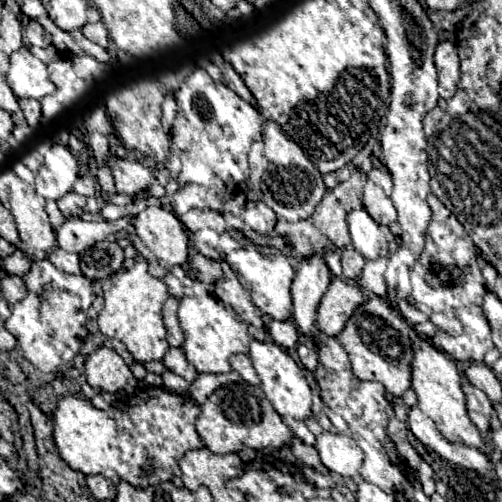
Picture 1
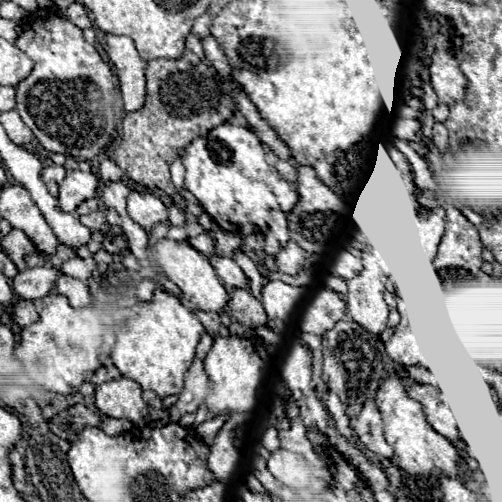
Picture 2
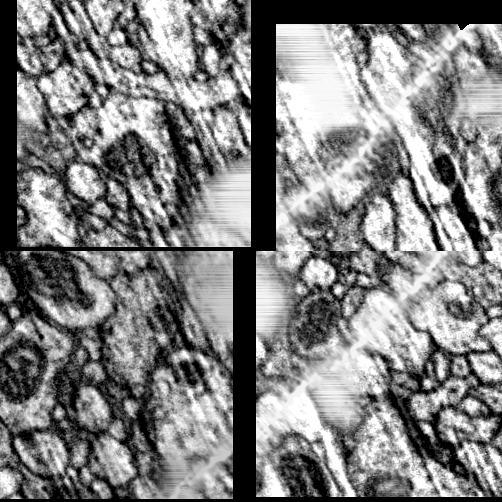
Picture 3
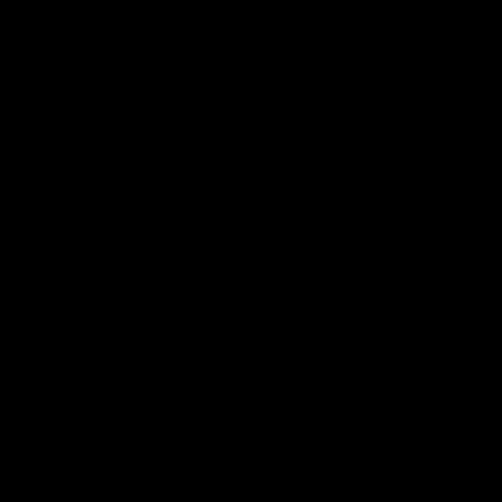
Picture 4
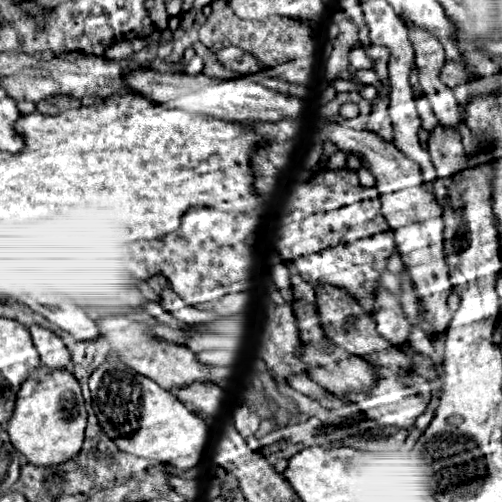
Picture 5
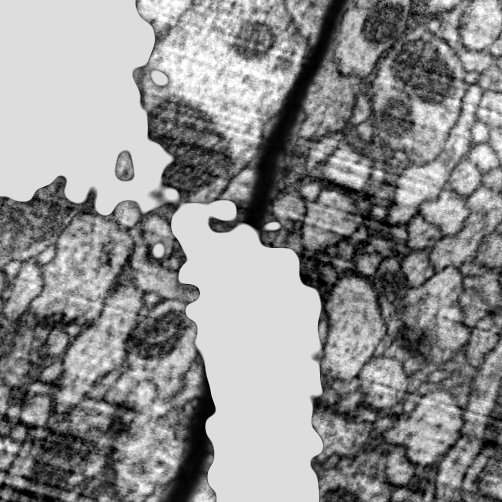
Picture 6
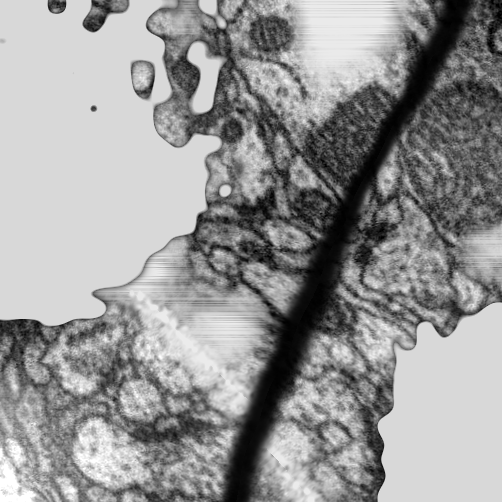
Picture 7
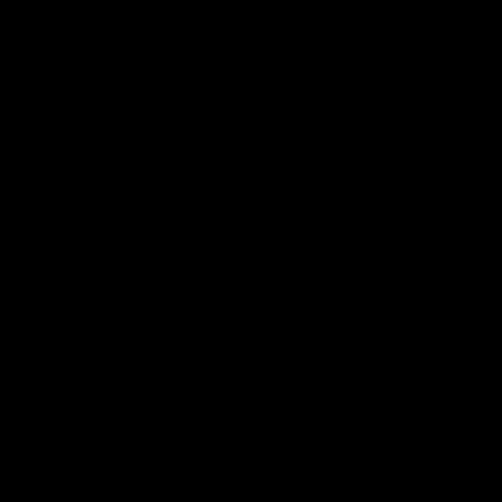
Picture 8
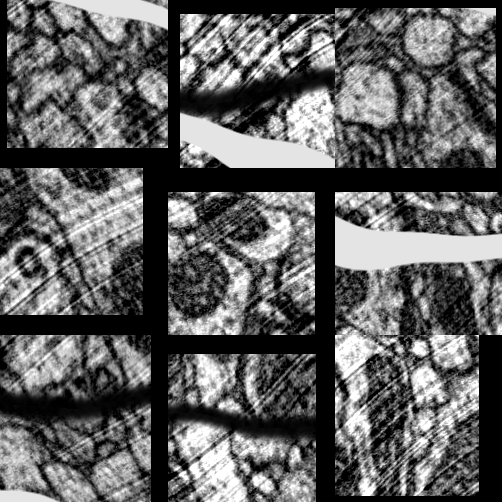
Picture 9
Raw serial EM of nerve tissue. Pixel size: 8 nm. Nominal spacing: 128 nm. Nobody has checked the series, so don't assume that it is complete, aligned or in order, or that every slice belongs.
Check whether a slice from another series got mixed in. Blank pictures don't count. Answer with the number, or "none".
5

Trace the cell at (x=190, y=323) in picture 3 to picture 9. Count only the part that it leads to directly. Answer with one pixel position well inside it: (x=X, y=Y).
(x=38, y=220)

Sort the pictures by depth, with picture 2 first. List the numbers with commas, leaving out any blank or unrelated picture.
2, 1, 7, 6, 9, 3

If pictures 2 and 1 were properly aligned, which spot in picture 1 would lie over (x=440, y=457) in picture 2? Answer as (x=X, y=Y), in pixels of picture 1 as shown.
(x=485, y=457)

